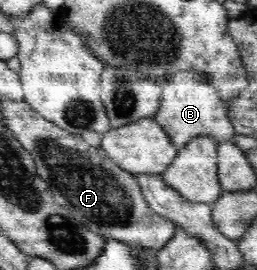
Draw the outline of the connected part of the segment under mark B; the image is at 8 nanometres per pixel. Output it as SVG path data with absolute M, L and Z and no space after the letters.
M183 70L171 75L165 85L162 86L162 100L158 110L154 120L167 132L167 136L171 138L171 141L177 147L182 147L182 145L197 136L211 136L215 142L223 143L233 139L235 135L234 127L226 113L225 104L223 104L223 100L219 99L217 88L211 86L211 82L207 82L201 72Z

